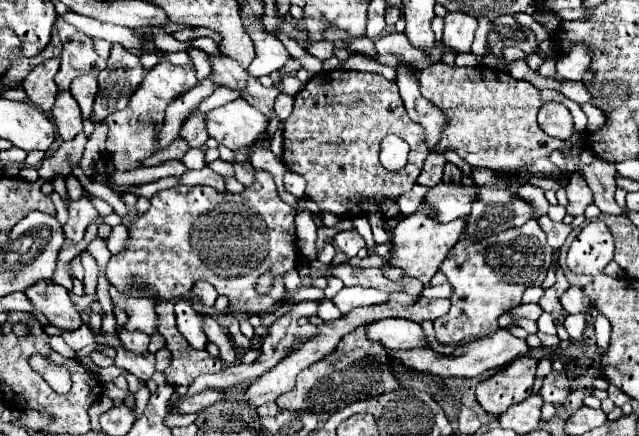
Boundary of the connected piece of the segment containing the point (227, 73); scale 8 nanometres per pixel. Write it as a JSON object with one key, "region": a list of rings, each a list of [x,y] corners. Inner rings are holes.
{"region":[[[211,56],[211,76],[217,86],[237,88],[239,92],[245,88],[249,78],[247,70],[229,56]]]}

